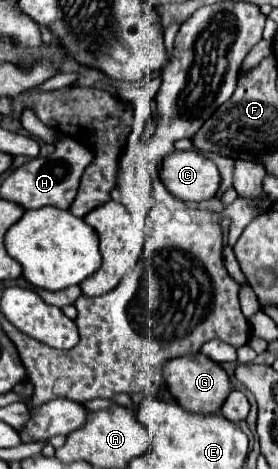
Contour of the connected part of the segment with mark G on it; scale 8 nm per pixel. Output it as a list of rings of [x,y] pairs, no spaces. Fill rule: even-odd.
[[[201,353],[197,357],[177,357],[177,361],[169,361],[169,369],[165,369],[165,381],[169,381],[167,387],[171,395],[185,411],[203,413],[203,415],[219,413],[227,395],[233,389],[225,369],[215,361],[209,361],[209,357]]]

